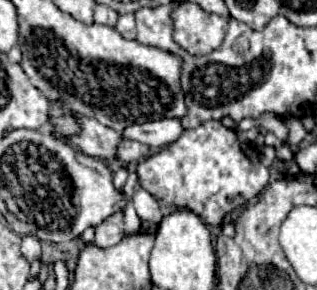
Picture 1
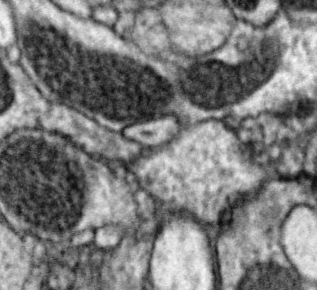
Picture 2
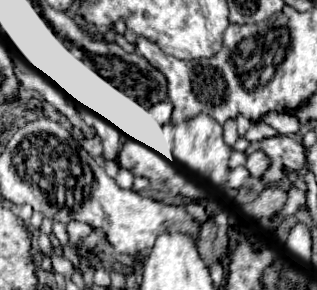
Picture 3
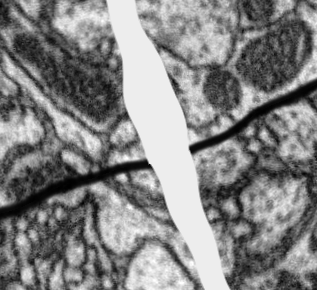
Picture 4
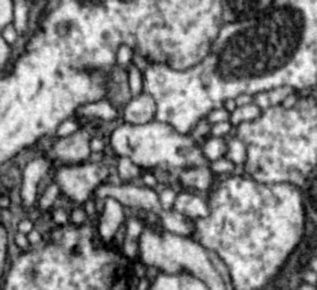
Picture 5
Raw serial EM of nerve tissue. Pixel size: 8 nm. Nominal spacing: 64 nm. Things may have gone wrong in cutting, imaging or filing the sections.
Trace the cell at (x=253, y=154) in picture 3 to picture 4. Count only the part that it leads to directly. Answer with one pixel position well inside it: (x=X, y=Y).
(x=269, y=140)

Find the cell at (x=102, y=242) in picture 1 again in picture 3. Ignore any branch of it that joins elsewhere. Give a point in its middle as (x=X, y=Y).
(x=77, y=232)

